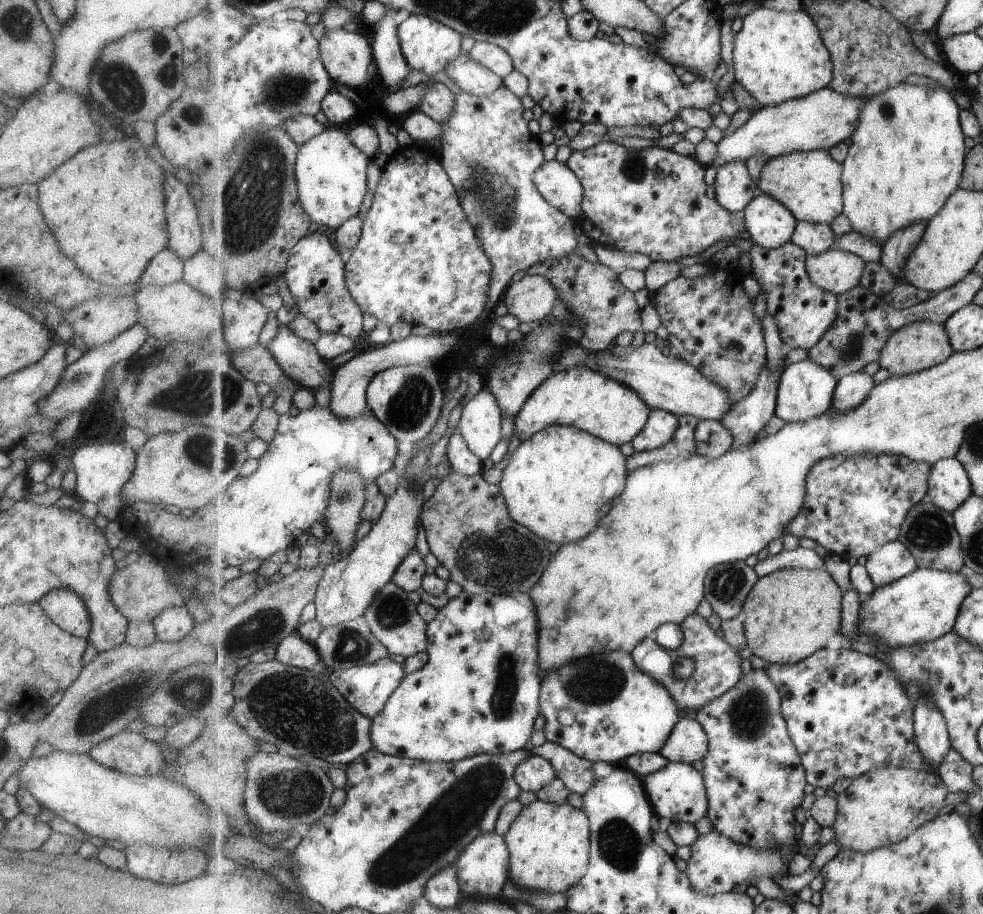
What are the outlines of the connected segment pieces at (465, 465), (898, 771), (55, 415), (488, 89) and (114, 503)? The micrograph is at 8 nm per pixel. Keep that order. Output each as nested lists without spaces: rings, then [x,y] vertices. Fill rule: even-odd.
[[[458,425],[449,441],[448,459],[453,470],[467,476],[482,472],[483,460],[469,448],[468,440],[465,440]]]
[[[903,767],[871,769],[864,775],[852,779],[851,784],[837,796],[838,817],[833,826],[835,830],[833,840],[839,844],[840,849],[864,853],[900,842],[939,814],[939,810],[945,806],[943,802],[945,802],[947,794],[949,794],[949,789],[939,773],[928,773]]]
[[[135,323],[126,328],[119,335],[99,346],[88,348],[79,355],[71,364],[68,364],[61,371],[57,384],[48,395],[41,397],[36,404],[37,410],[46,418],[54,420],[56,423],[63,418],[67,418],[71,412],[81,412],[89,406],[100,392],[104,385],[106,371],[116,362],[123,359],[135,359],[135,352],[145,342],[148,337],[147,331],[142,324]]]
[[[465,52],[449,63],[445,72],[461,91],[478,97],[491,96],[506,86],[501,75],[471,60]]]
[[[101,442],[87,444],[75,450],[69,459],[76,472],[76,485],[73,496],[81,502],[93,502],[98,508],[98,513],[105,516],[108,521],[120,521],[125,504],[119,496],[120,488],[132,475],[136,454],[127,442]]]

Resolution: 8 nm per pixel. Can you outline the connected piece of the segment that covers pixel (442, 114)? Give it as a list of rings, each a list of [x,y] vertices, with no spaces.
[[[429,79],[425,84],[428,86],[428,93],[420,109],[441,123],[454,111],[456,95],[449,90],[447,84],[439,80]]]

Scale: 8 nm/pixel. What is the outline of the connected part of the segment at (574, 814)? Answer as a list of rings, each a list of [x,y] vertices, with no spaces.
[[[537,800],[521,811],[513,821],[509,832],[504,836],[511,854],[510,879],[521,888],[529,891],[545,891],[550,893],[566,892],[574,884],[580,882],[587,874],[591,860],[592,824],[589,815],[580,808],[567,803],[558,805]]]

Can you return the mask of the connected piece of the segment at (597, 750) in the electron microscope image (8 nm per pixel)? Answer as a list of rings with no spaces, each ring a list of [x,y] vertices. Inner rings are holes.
[[[621,650],[577,660],[577,664],[561,668],[557,676],[551,672],[542,682],[540,705],[541,715],[545,718],[543,728],[549,741],[561,744],[594,763],[607,761],[616,766],[637,753],[659,753],[682,719],[680,706],[664,683],[641,670],[631,653]],[[565,707],[575,713],[575,722],[569,726],[559,722],[559,710]]]

